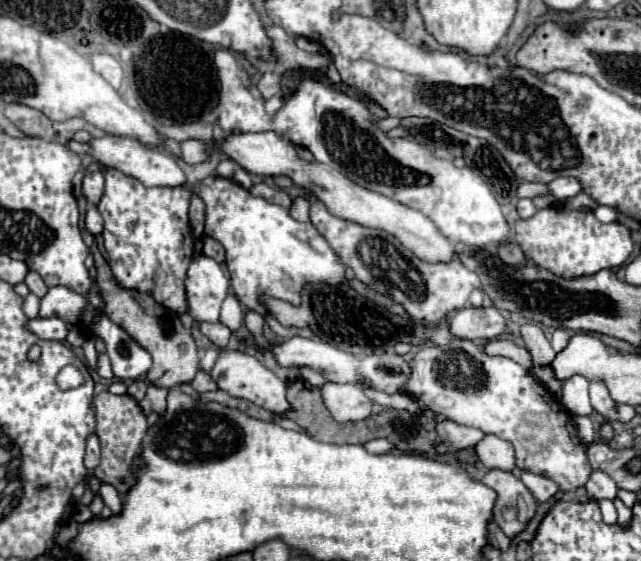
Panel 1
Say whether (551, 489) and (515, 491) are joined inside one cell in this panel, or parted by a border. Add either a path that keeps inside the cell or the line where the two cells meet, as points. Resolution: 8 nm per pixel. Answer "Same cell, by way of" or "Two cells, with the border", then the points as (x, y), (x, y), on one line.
Two cells, with the border (517, 472), (521, 482), (527, 486), (529, 492), (531, 492), (533, 498), (538, 503)

